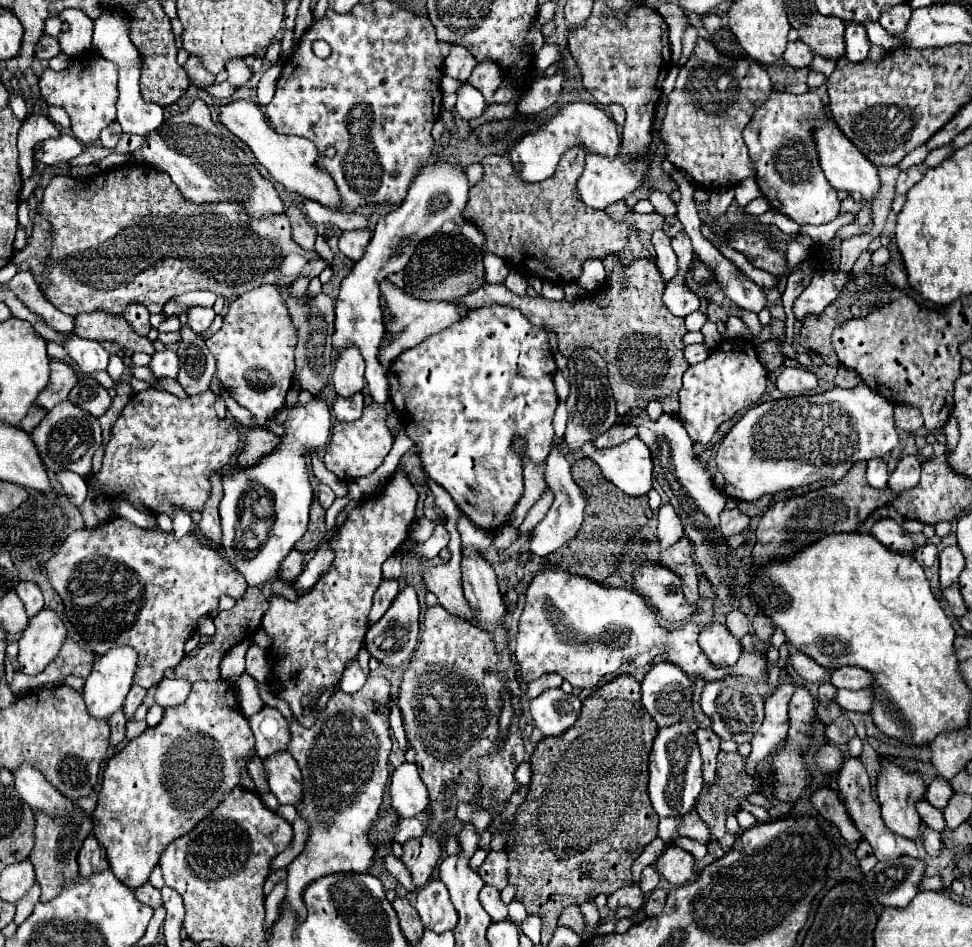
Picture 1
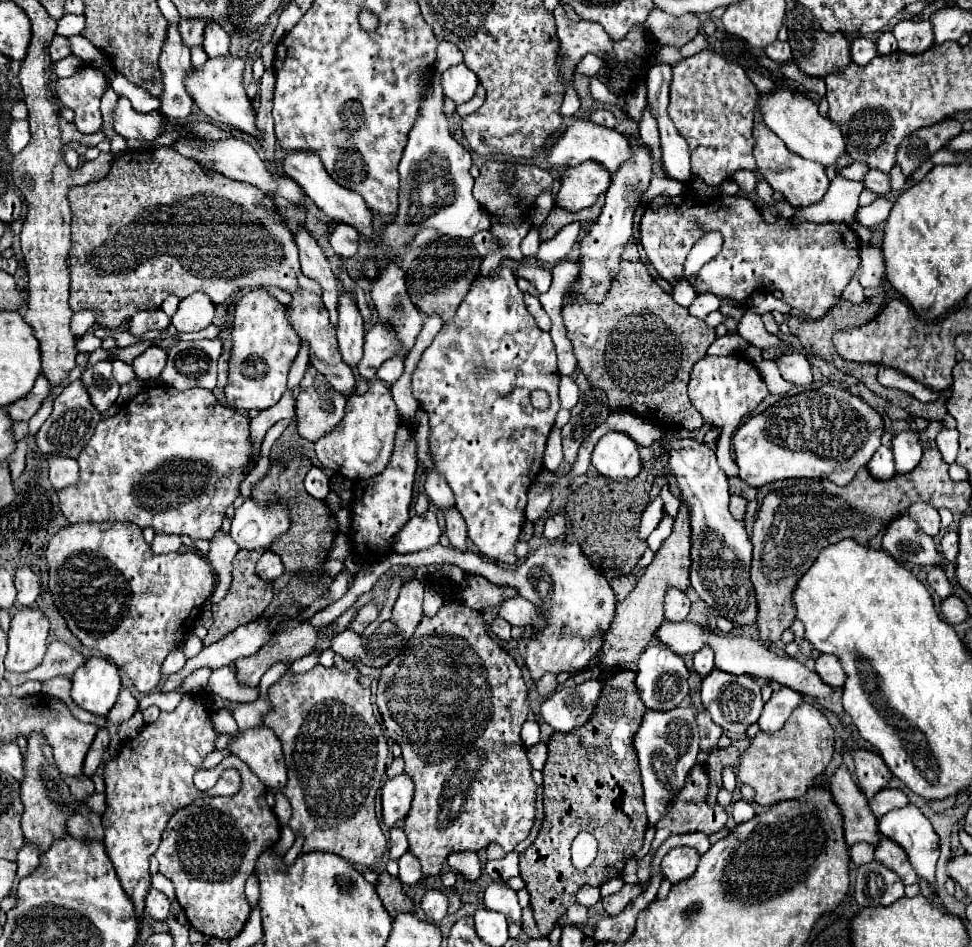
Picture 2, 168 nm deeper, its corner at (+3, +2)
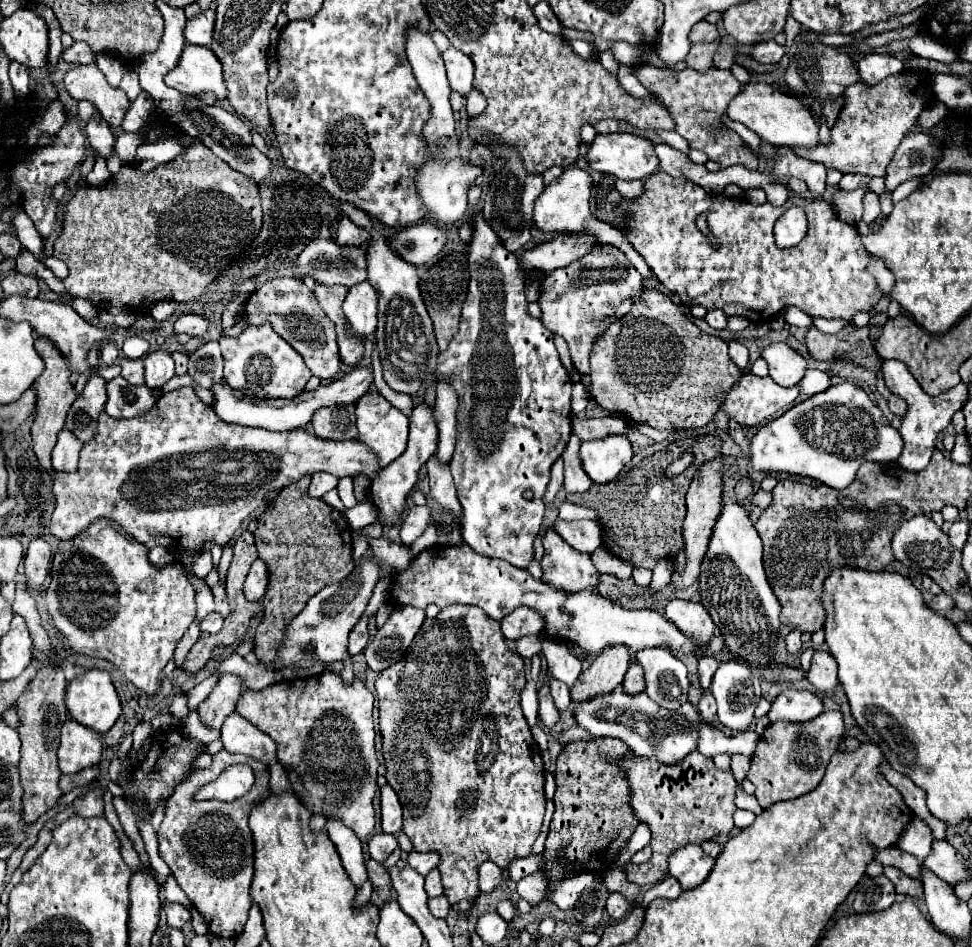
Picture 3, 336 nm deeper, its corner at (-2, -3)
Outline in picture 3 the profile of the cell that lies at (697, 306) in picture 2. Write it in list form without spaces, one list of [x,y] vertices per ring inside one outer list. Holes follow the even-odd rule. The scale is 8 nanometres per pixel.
[[[709,311],[705,321],[707,321],[711,327],[715,327],[715,329],[725,329],[725,327],[727,327],[727,317],[725,317],[721,311]]]

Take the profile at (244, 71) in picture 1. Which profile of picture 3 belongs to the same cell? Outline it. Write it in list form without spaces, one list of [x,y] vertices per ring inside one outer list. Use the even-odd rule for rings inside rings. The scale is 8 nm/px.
[[[207,9],[207,11],[201,11],[197,17],[193,19],[187,19],[187,25],[185,25],[185,39],[189,43],[195,43],[195,45],[207,45],[211,43],[211,27],[215,23],[215,11],[213,9]]]

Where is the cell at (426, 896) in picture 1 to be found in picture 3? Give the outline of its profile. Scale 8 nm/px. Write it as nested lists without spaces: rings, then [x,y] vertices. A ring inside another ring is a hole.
[[[439,895],[439,897],[429,897],[427,905],[429,905],[429,911],[431,911],[431,915],[435,915],[435,917],[447,917],[447,913],[449,913],[449,907],[451,907],[445,895]]]

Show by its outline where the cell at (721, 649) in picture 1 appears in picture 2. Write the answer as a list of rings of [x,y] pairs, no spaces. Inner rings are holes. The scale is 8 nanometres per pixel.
[[[702,646],[694,654],[694,670],[704,678],[714,670],[714,650],[710,646]]]

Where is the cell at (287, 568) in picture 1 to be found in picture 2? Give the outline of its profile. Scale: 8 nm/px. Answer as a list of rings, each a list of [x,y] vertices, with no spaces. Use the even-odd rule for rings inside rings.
[[[266,550],[262,554],[262,558],[258,560],[258,574],[262,574],[262,578],[266,580],[276,580],[284,574],[284,564],[282,564],[282,558],[272,552],[272,550]]]

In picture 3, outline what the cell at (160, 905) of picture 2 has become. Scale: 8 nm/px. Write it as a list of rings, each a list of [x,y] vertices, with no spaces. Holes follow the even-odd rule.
[[[165,903],[163,909],[165,909],[165,913],[167,913],[167,923],[169,923],[171,927],[181,929],[181,927],[191,919],[189,909],[185,909],[185,907],[179,905],[179,903]]]

